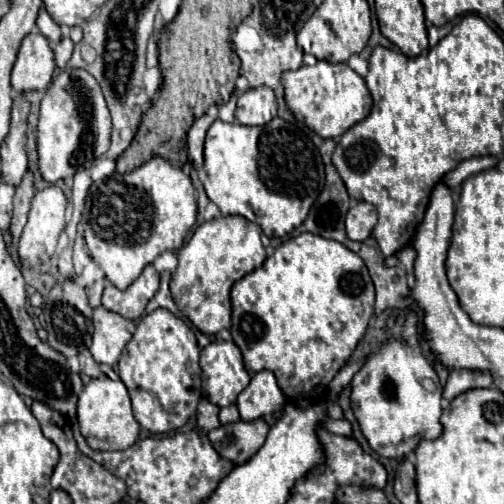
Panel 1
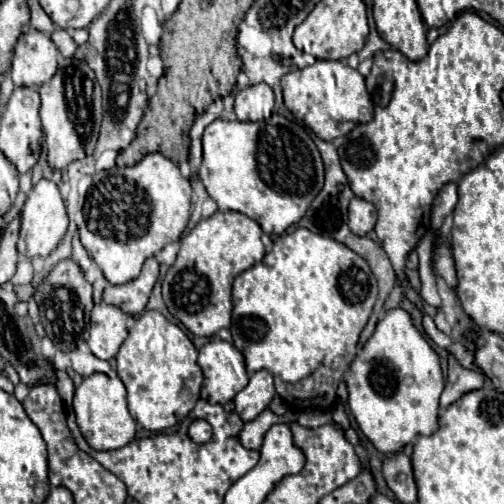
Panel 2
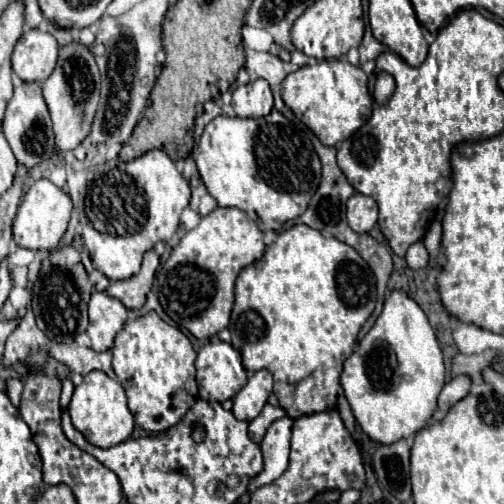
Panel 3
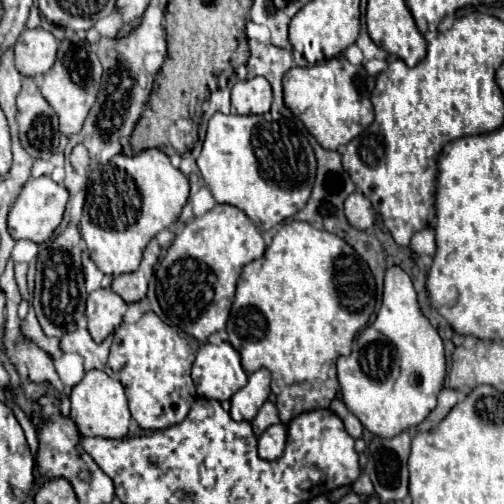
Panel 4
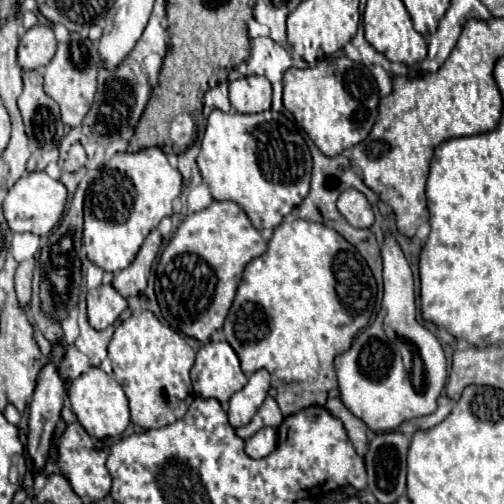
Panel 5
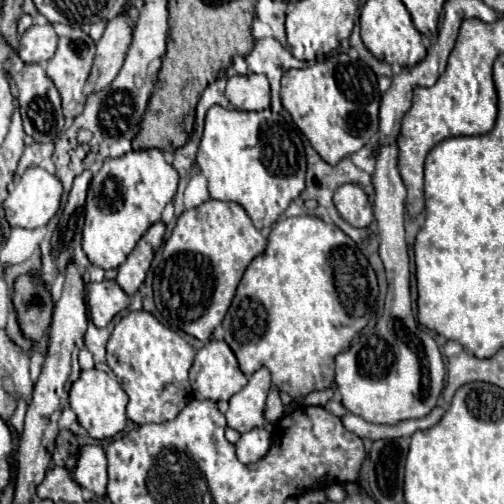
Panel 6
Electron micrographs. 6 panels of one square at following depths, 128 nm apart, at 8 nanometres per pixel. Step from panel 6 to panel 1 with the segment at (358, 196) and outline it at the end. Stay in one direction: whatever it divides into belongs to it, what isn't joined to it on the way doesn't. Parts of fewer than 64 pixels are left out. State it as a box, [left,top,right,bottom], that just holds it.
[346,202,378,240]

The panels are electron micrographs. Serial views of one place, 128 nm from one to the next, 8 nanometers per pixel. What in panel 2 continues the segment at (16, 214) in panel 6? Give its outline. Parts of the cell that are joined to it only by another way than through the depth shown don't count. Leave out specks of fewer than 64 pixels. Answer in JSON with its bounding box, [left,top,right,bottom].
[18,180,68,256]

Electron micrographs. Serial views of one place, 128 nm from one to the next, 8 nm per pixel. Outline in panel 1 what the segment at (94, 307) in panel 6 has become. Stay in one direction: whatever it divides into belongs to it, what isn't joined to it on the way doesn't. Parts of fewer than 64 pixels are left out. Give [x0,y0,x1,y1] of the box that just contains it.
[90,306,132,366]

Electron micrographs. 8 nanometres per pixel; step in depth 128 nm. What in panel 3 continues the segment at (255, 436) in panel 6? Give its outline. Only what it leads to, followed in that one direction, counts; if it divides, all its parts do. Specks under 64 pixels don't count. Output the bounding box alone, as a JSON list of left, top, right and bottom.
[248,416,294,492]

